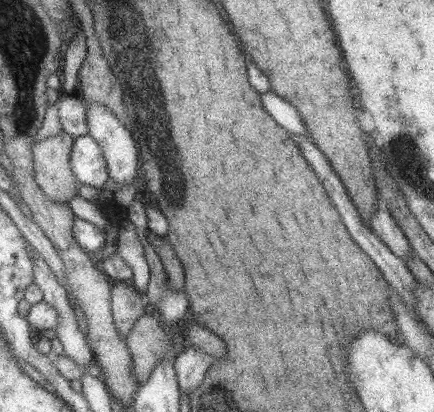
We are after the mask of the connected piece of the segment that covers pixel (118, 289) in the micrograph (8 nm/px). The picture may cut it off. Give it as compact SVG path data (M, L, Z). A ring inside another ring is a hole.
M112 282L111 307L116 331L127 339L134 323L143 314L150 313L150 299L139 293L132 282Z

